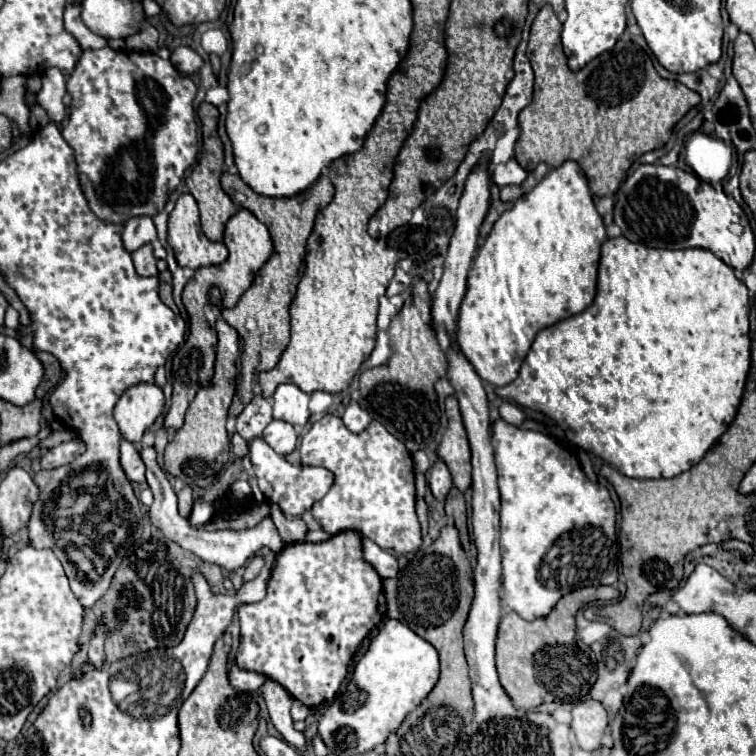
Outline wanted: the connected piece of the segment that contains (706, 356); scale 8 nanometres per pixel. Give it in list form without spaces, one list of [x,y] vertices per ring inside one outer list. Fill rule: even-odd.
[[[625,237],[607,239],[601,247],[601,261],[599,261],[599,281],[597,281],[597,297],[593,305],[579,315],[573,315],[565,321],[559,321],[547,329],[543,329],[535,343],[531,345],[529,355],[525,357],[519,377],[505,385],[497,387],[497,395],[503,399],[511,399],[521,407],[529,407],[535,411],[545,413],[557,423],[565,423],[579,447],[593,451],[607,463],[615,465],[623,475],[635,479],[661,479],[661,477],[675,477],[683,471],[689,471],[695,463],[703,459],[709,447],[727,431],[731,421],[735,419],[749,365],[751,365],[751,341],[749,341],[749,313],[747,313],[747,287],[735,277],[733,269],[725,265],[719,257],[715,257],[707,249],[649,249],[641,243],[631,243]]]

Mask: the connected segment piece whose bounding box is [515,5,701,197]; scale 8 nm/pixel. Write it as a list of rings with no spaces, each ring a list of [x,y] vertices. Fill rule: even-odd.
[[[545,5],[537,13],[531,25],[527,53],[535,73],[535,89],[533,101],[519,113],[521,135],[515,145],[515,161],[527,173],[531,173],[541,161],[549,167],[559,167],[567,159],[577,161],[589,179],[591,193],[597,197],[611,197],[619,189],[619,183],[623,181],[633,161],[639,159],[643,153],[665,147],[675,123],[681,121],[685,113],[701,101],[699,93],[687,89],[683,83],[661,79],[651,63],[651,57],[633,41],[619,39],[611,51],[595,57],[581,71],[569,71],[567,59],[561,49],[561,21],[557,19],[551,5]],[[577,105],[585,109],[585,133],[577,133]]]

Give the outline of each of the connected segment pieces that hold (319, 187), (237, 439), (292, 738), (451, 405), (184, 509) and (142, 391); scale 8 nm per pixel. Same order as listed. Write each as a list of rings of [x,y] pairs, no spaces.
[[[223,173],[221,187],[233,199],[233,203],[237,201],[241,207],[251,211],[261,223],[267,225],[275,245],[271,259],[259,269],[263,271],[263,277],[257,273],[253,285],[241,295],[239,303],[233,309],[223,309],[221,313],[223,319],[231,327],[235,327],[241,337],[241,359],[237,365],[237,393],[229,407],[229,415],[237,417],[245,409],[245,405],[249,405],[249,401],[253,399],[253,387],[257,383],[259,373],[273,369],[279,363],[285,347],[289,345],[289,305],[297,291],[295,283],[299,283],[301,279],[301,265],[305,261],[305,243],[313,231],[315,215],[333,201],[335,189],[329,177],[323,175],[305,193],[299,193],[289,199],[271,199],[255,193],[247,183],[241,181],[239,175],[231,173]]]
[[[233,433],[233,437],[231,437],[231,443],[233,443],[233,453],[237,455],[237,457],[245,457],[247,453],[249,453],[249,447],[247,447],[247,441],[239,435],[239,433]]]
[[[273,679],[265,681],[265,689],[263,689],[263,697],[271,715],[271,721],[275,725],[275,729],[281,733],[281,737],[297,747],[301,753],[307,749],[309,741],[305,737],[303,731],[295,731],[293,727],[293,719],[291,719],[291,705],[293,705],[293,697],[289,697],[289,691],[281,685],[277,685]]]
[[[453,395],[447,397],[445,401],[445,413],[447,413],[449,425],[439,445],[437,457],[449,467],[453,475],[453,485],[459,491],[465,491],[471,487],[471,453],[469,453],[467,433],[463,427],[459,405]]]
[[[185,485],[185,487],[177,493],[177,497],[179,497],[179,513],[181,513],[183,517],[189,517],[191,509],[193,509],[193,489],[191,489],[191,485]]]
[[[155,383],[131,385],[115,405],[115,421],[121,435],[131,443],[141,441],[145,429],[161,415],[163,403],[163,391]]]

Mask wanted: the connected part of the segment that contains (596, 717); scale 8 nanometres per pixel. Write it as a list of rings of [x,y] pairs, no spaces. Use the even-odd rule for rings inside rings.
[[[595,699],[581,701],[573,707],[571,729],[575,733],[577,745],[585,751],[593,751],[601,745],[601,737],[607,729],[607,723],[609,723],[607,711]]]

